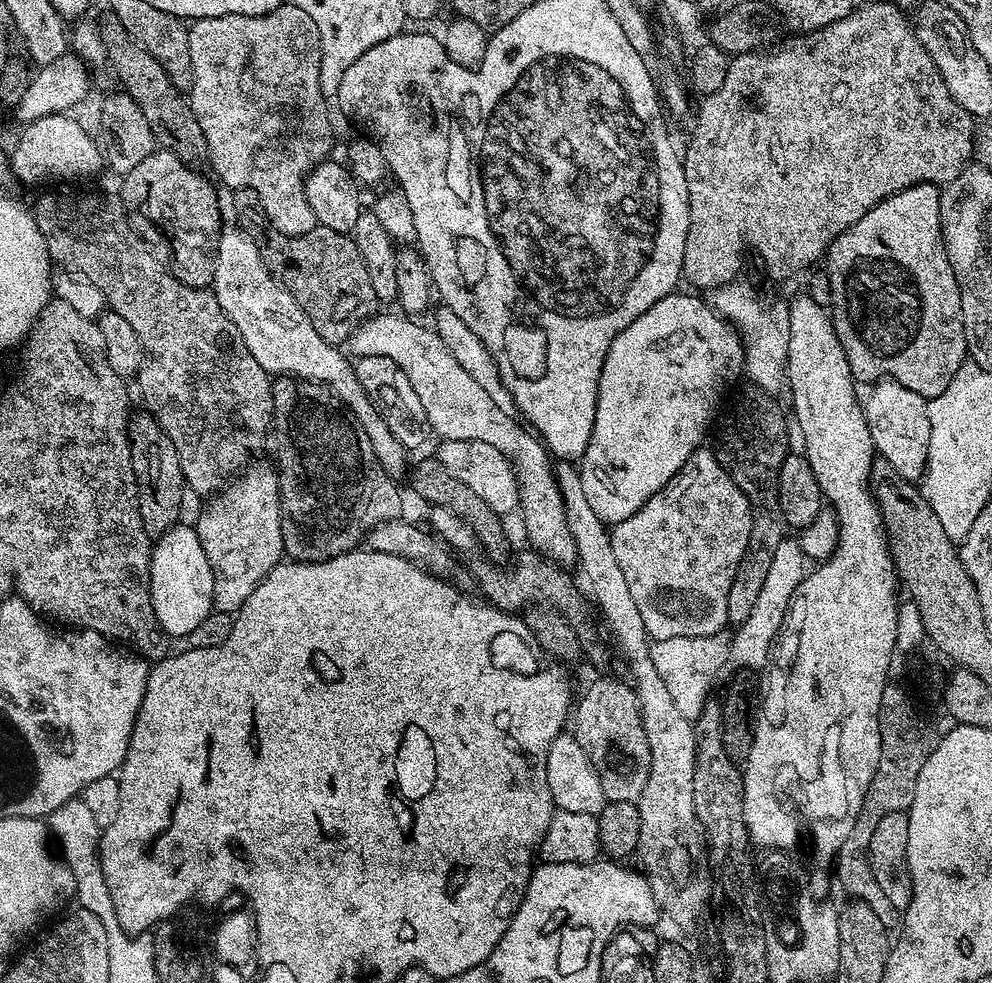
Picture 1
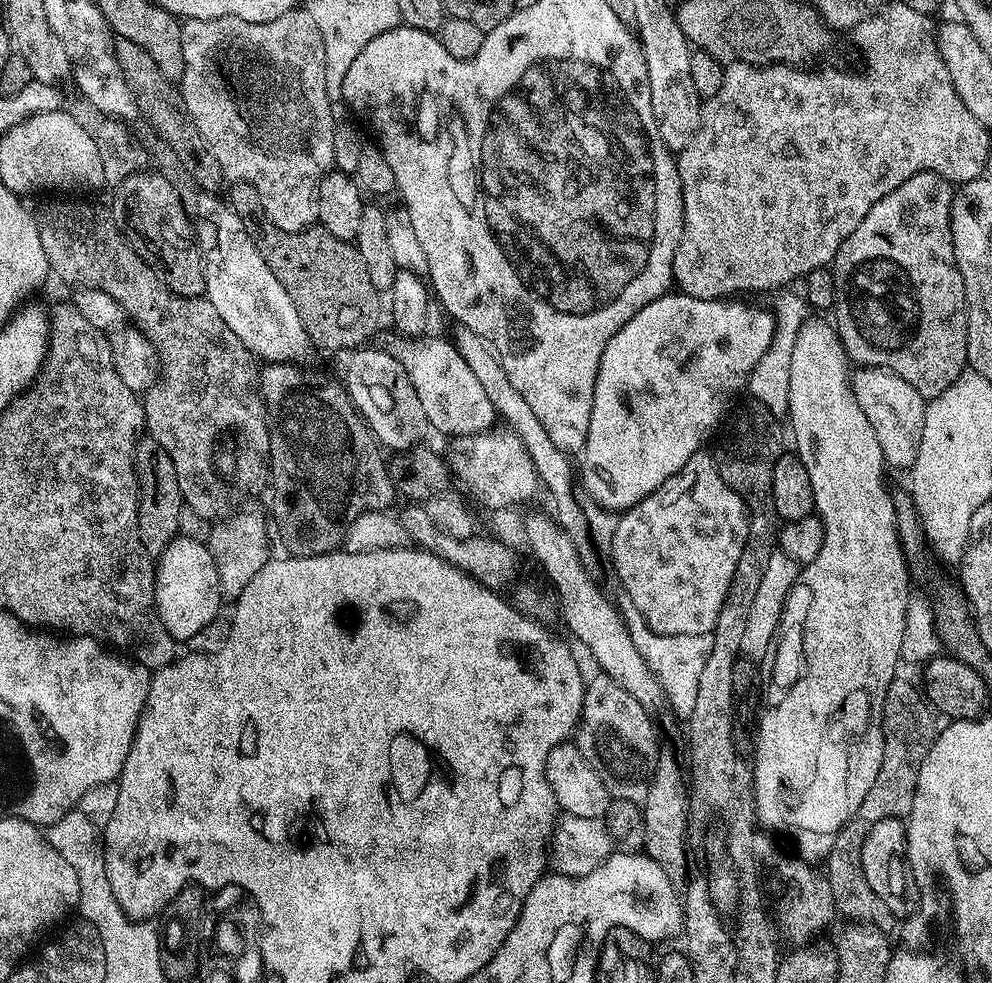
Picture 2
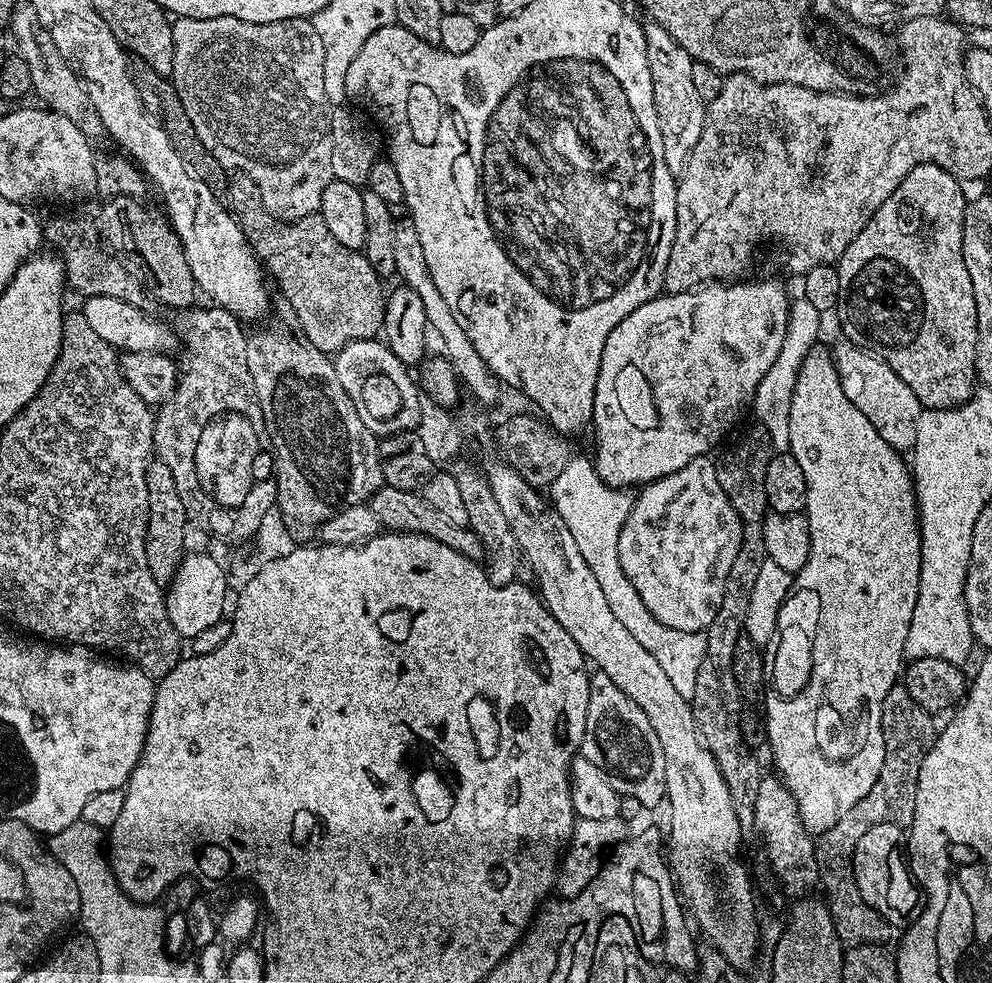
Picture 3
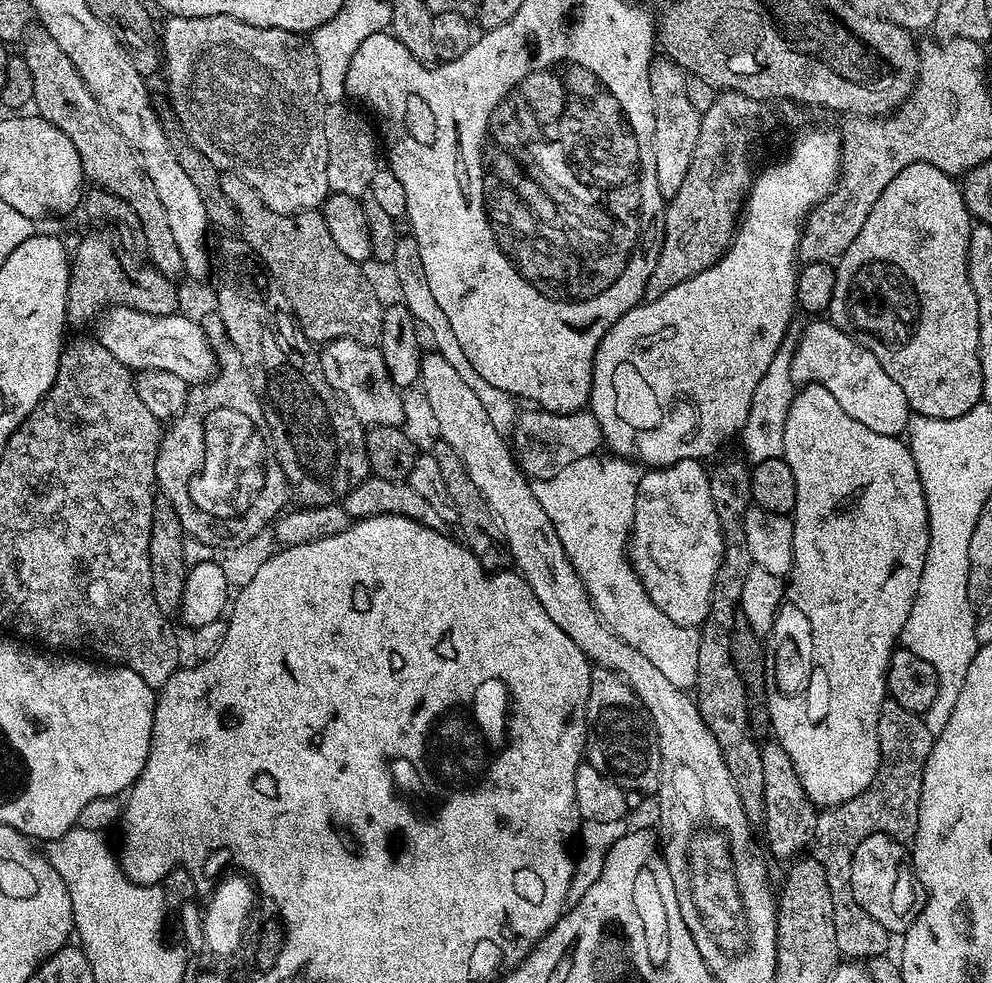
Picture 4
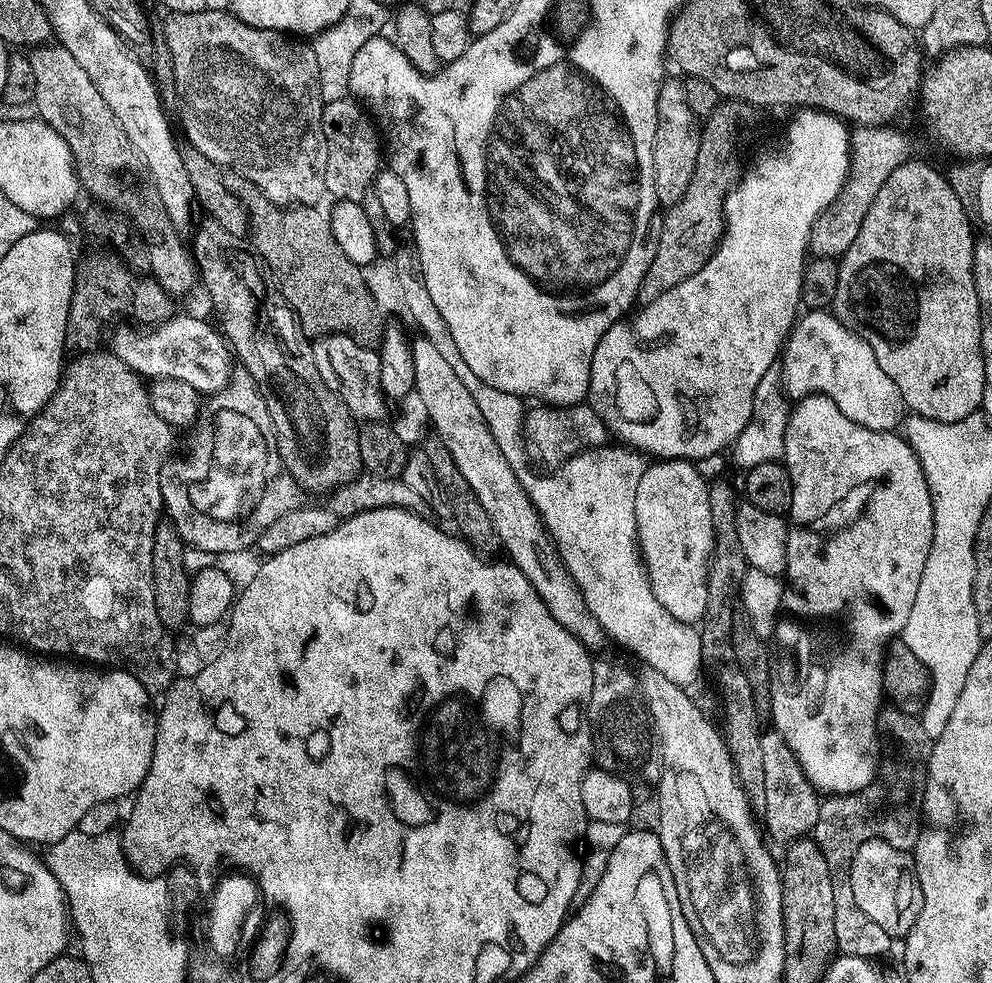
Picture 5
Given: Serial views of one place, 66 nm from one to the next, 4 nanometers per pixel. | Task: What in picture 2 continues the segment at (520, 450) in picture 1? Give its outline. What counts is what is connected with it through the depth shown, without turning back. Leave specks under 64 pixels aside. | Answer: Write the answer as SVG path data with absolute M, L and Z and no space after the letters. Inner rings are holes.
M425 334L419 338L396 338L390 345L392 357L401 364L418 390L418 402L426 410L426 418L433 429L448 432L452 436L465 436L475 432L487 432L497 423L496 408L486 398L474 370L456 349L451 339L439 340L436 336Z

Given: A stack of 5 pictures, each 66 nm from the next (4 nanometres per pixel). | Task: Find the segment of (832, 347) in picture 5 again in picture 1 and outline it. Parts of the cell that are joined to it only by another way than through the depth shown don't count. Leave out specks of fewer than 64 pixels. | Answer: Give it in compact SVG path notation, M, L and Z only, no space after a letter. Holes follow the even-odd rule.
M881 380L873 383L872 404L864 404L864 417L870 426L870 438L873 449L879 459L890 462L902 478L919 481L926 470L928 451L930 450L930 414L928 401L914 390L906 390L893 380Z

